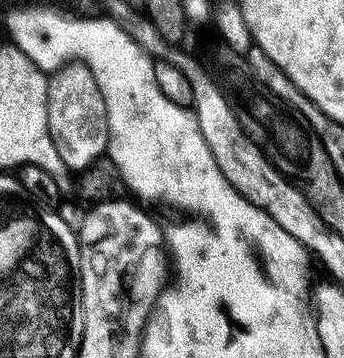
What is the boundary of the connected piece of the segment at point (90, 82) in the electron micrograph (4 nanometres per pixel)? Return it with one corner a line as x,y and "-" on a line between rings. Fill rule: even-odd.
82,62
62,65
50,73
48,84
48,124
52,138
62,149
65,166
71,170
90,168
107,151
111,131
107,125
105,98
97,86
97,78

